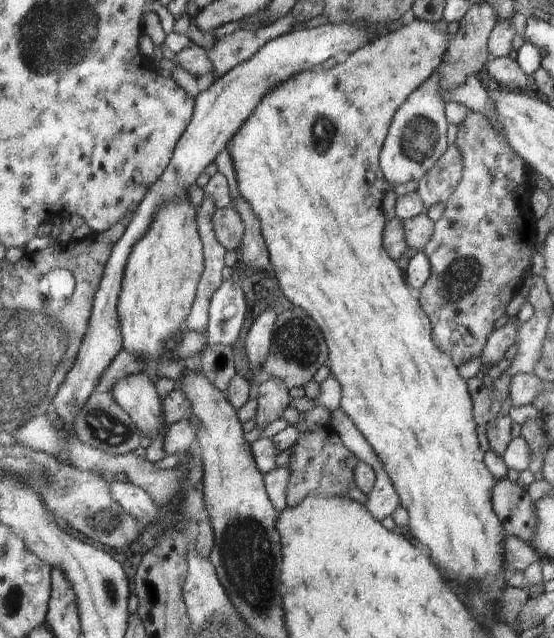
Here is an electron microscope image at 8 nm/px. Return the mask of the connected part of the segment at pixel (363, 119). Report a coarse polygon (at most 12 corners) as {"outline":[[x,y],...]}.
{"outline":[[409,16],[229,141],[281,291],[409,529],[500,621],[471,395],[384,245]]}

